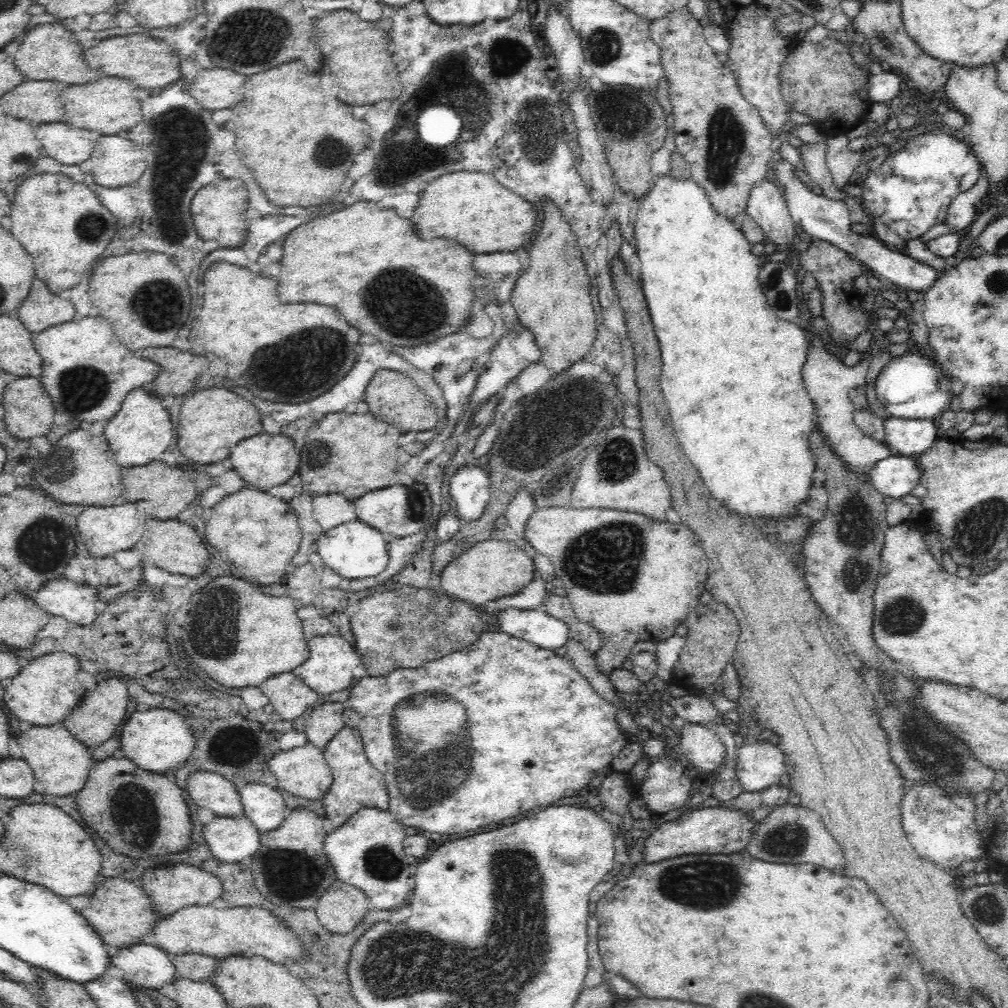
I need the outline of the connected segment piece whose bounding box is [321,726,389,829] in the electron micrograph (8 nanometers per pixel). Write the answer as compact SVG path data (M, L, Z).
M342 727L338 734L328 742L323 752L328 766L333 774L332 786L321 800L324 805L325 818L332 822L337 829L340 828L357 810L368 807L389 810L389 794L382 775L367 759L360 731Z

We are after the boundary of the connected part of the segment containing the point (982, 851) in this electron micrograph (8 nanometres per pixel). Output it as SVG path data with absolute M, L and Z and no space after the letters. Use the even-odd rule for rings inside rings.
M937 782L934 784L912 784L912 788L902 796L902 830L906 832L908 842L920 856L958 874L964 862L986 856L988 839L982 837L978 830L975 819L976 805L972 803L972 799L950 795Z

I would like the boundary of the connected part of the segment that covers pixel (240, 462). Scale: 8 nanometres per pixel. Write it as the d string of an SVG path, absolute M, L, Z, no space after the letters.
M265 431L252 438L246 438L232 447L232 462L229 466L242 477L251 488L268 490L284 484L298 470L300 454L294 448L294 442L286 435L270 435Z

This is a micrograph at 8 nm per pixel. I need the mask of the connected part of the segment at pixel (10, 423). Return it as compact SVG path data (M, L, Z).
M22 377L6 385L1 405L6 411L3 419L6 431L19 440L46 437L53 428L54 406L41 385L39 377Z

